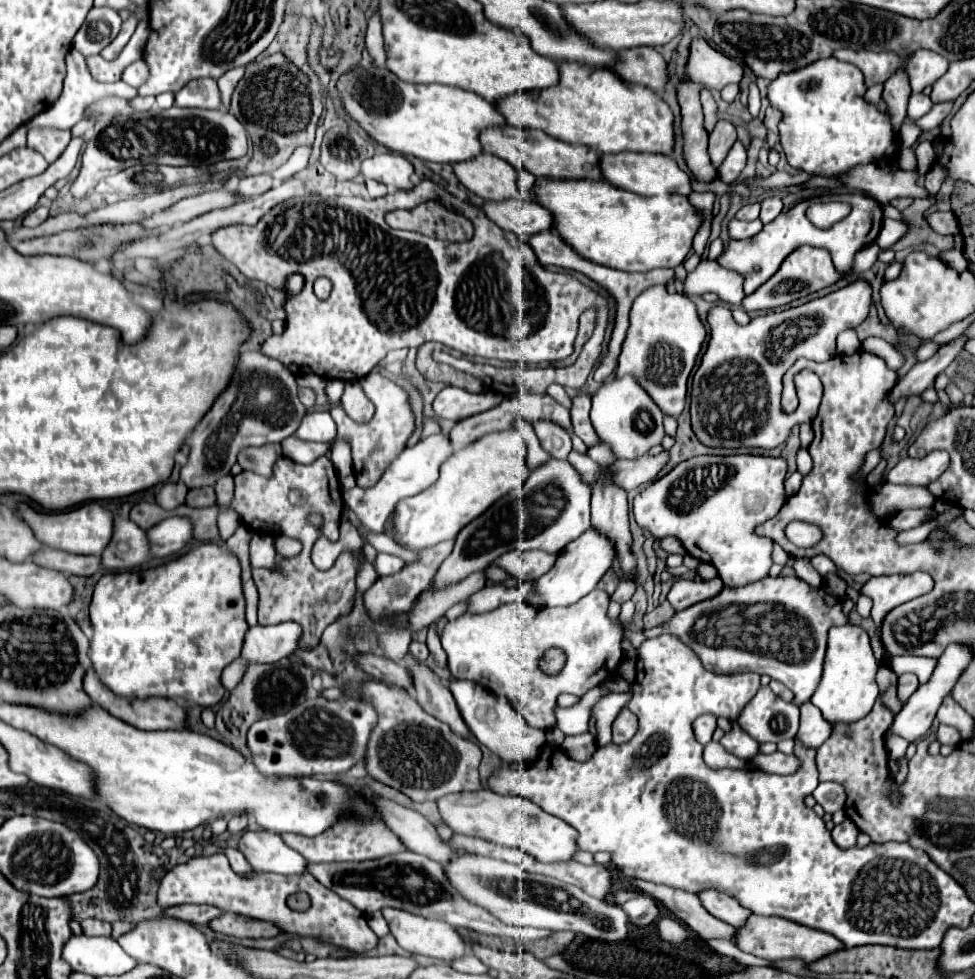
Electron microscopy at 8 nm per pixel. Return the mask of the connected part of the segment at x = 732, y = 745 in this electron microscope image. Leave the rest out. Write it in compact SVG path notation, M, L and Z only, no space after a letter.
M737 722L733 726L733 730L721 738L721 746L729 754L733 754L737 758L743 758L743 760L753 758L757 754L757 748L759 748L759 744L737 726Z

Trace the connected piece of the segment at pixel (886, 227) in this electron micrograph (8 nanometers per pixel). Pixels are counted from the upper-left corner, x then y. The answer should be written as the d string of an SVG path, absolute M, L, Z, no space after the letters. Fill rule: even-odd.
M885 218L883 220L883 224L881 224L881 232L879 232L879 236L877 236L877 244L879 244L879 248L889 248L889 246L893 246L903 234L905 234L905 226L899 222L899 220L889 220L889 218Z

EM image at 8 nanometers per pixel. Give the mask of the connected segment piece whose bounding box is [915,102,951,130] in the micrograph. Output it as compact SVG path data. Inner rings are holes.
M943 102L943 104L935 104L923 118L915 120L917 126L921 126L923 130L933 130L941 124L941 120L951 112L951 102Z

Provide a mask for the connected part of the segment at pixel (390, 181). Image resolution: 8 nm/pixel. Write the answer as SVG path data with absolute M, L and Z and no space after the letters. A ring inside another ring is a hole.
M377 152L361 162L361 174L395 190L411 190L413 164L397 152Z

